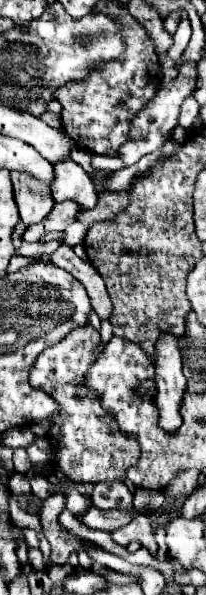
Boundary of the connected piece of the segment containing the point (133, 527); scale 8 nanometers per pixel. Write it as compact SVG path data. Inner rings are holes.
M136 515L126 527L122 529L116 529L112 539L120 545L128 545L128 541L140 541L142 547L146 547L150 551L150 555L156 559L158 557L158 545L156 545L156 539L154 539L154 529L152 529L152 523L150 523L150 517L148 515Z

